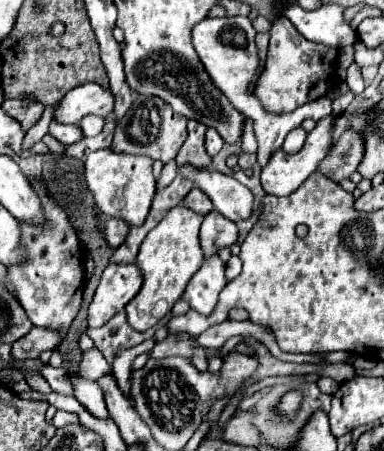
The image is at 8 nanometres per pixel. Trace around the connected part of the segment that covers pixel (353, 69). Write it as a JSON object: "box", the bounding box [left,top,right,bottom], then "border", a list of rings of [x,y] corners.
{"box":[346,62,365,95],"border":[[[353,62],[347,69],[346,83],[355,95],[361,94],[365,87],[360,67]]]}

